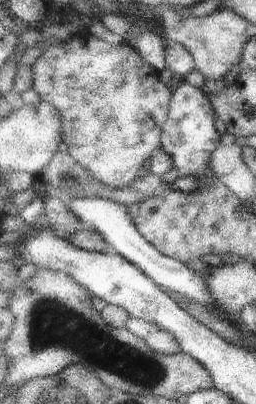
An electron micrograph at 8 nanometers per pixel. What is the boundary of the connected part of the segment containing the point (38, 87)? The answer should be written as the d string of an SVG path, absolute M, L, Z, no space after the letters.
M90 33L83 34L70 42L51 46L33 65L35 70L34 89L41 95L42 100L53 103L55 107L63 114L64 132L63 139L68 145L70 154L83 166L86 167L96 180L99 180L106 186L123 189L131 185L137 177L141 176L141 169L145 161L152 161L152 157L157 149L162 147L162 135L164 125L167 123L170 107L173 101L174 91L171 91L163 81L161 81L160 71L153 65L147 63L143 54L129 43L111 44L99 39Z

